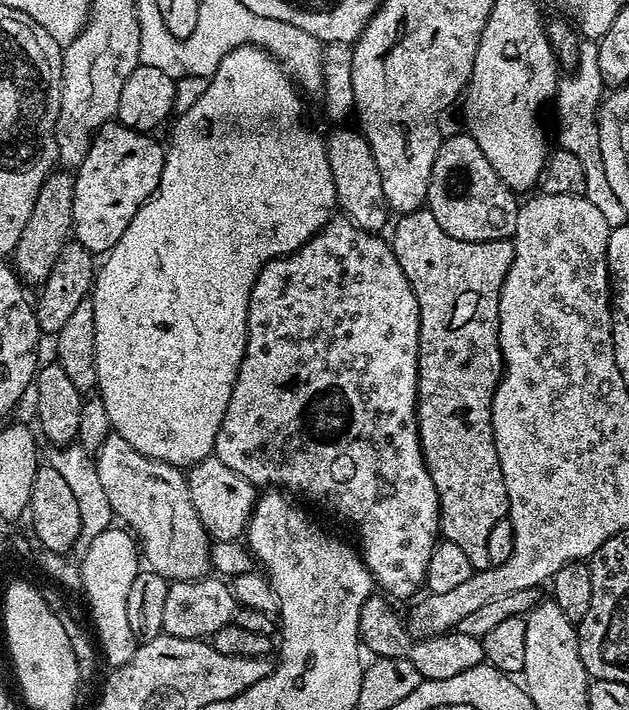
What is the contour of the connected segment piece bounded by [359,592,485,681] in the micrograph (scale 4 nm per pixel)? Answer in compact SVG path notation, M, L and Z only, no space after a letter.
M376 592L363 603L362 613L359 614L359 634L361 645L367 651L369 649L371 655L379 659L408 660L418 670L421 679L434 681L454 678L463 670L472 669L485 661L483 641L477 636L462 634L459 630L415 639L390 603L385 595Z

